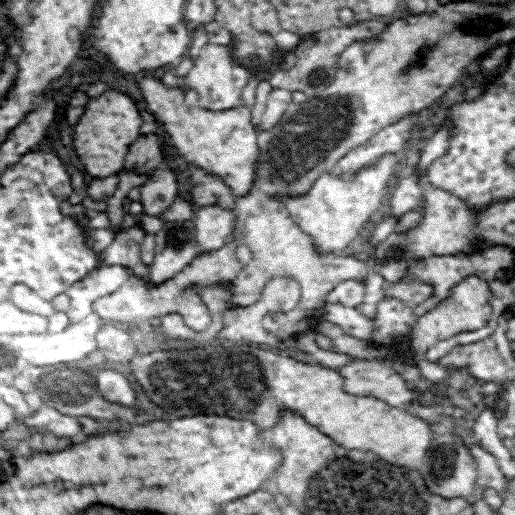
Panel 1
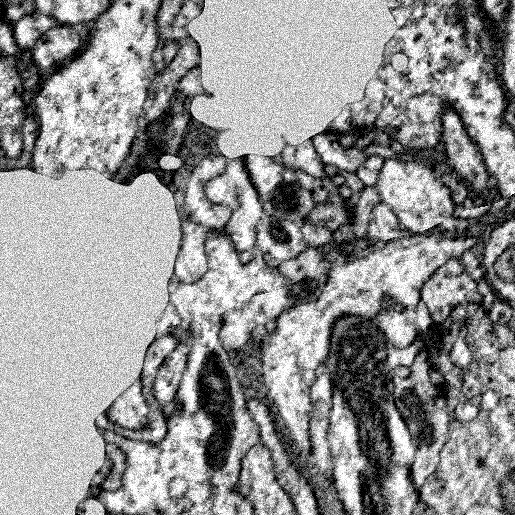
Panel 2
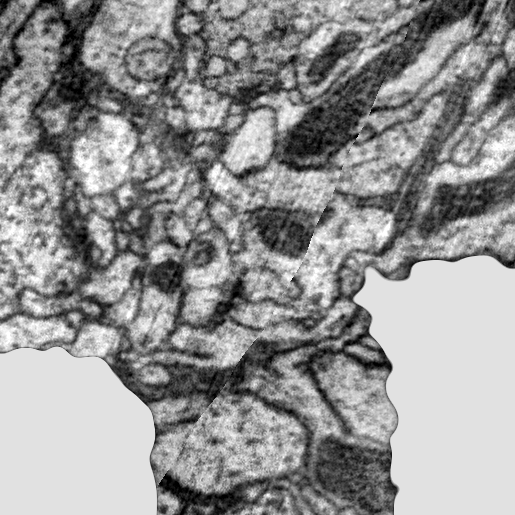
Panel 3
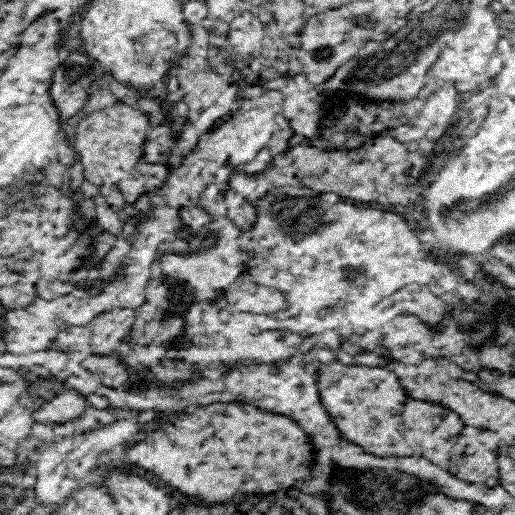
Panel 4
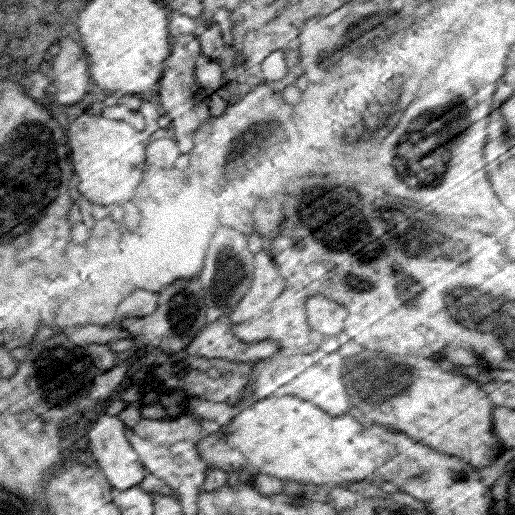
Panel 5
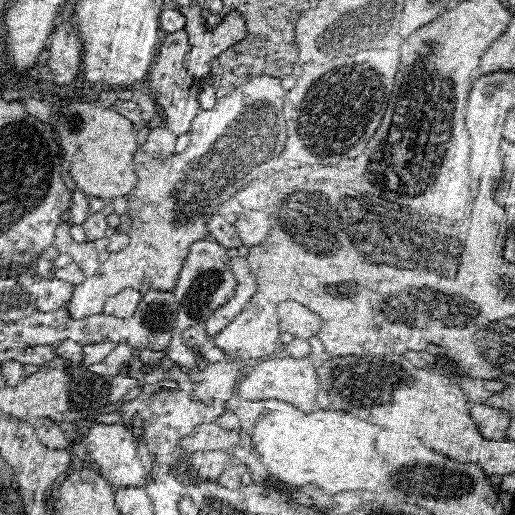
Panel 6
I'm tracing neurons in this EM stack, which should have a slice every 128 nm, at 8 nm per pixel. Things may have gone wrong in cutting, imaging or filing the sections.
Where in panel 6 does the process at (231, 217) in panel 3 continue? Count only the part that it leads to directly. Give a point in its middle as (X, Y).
(253, 228)

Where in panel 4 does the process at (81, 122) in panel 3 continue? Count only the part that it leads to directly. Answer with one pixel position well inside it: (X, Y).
(103, 99)

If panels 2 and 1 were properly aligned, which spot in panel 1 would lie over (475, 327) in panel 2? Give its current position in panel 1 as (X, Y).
(227, 48)

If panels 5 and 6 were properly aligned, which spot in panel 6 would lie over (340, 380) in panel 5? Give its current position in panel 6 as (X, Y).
(312, 383)

